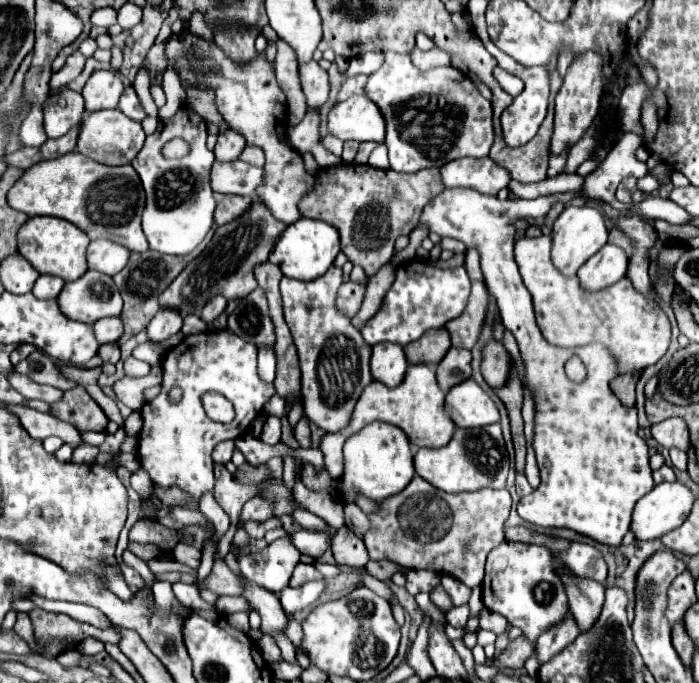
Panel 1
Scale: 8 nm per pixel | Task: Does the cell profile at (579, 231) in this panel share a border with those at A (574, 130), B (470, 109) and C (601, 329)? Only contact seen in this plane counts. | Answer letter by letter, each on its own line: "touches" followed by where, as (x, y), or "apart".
A: apart
B: apart
C: touches (554, 265)

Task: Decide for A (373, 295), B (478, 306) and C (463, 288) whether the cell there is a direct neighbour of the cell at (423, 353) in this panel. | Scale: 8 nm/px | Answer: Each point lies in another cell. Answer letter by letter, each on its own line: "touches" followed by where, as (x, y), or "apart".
A: apart
B: touches (449, 335)
C: touches (423, 334)

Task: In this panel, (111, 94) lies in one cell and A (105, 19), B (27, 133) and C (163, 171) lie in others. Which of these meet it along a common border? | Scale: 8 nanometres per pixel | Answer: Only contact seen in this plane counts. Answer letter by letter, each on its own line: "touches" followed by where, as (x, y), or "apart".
A: apart
B: apart
C: apart

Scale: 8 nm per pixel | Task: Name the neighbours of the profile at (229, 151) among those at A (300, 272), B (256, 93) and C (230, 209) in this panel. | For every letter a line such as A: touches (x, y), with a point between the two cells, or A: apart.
A: apart
B: touches (239, 133)
C: apart

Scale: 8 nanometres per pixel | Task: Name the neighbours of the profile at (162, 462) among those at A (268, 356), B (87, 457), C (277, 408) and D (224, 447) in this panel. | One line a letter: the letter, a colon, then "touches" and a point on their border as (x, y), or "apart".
A: touches (258, 371)
B: apart
C: touches (267, 401)
D: touches (215, 446)

